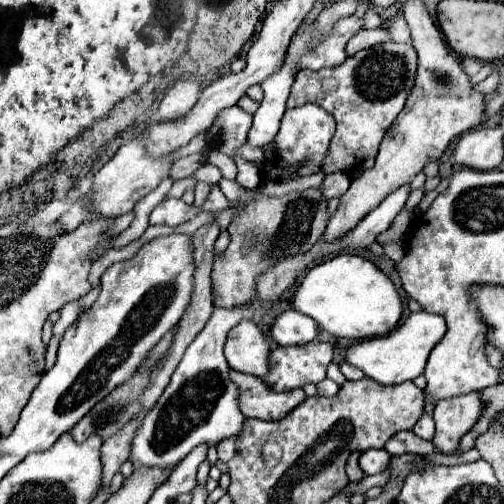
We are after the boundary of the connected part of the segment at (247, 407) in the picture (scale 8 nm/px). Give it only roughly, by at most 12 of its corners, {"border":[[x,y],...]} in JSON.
{"border":[[229,371],[245,417],[277,421],[305,399],[261,377]]}

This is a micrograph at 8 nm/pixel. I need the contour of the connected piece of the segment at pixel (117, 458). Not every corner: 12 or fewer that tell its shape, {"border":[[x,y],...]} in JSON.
{"border":[[143,421],[127,423],[119,435],[101,447],[103,485],[131,455],[131,439]]}

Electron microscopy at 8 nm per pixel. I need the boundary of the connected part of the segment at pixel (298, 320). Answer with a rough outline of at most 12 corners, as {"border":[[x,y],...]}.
{"border":[[295,309],[281,313],[271,327],[277,345],[313,341],[319,325]]}

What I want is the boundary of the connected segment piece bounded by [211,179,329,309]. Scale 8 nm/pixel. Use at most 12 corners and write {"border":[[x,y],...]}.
{"border":[[221,179],[237,205],[213,257],[213,305],[249,305],[257,277],[327,227],[319,189],[265,197]]}

